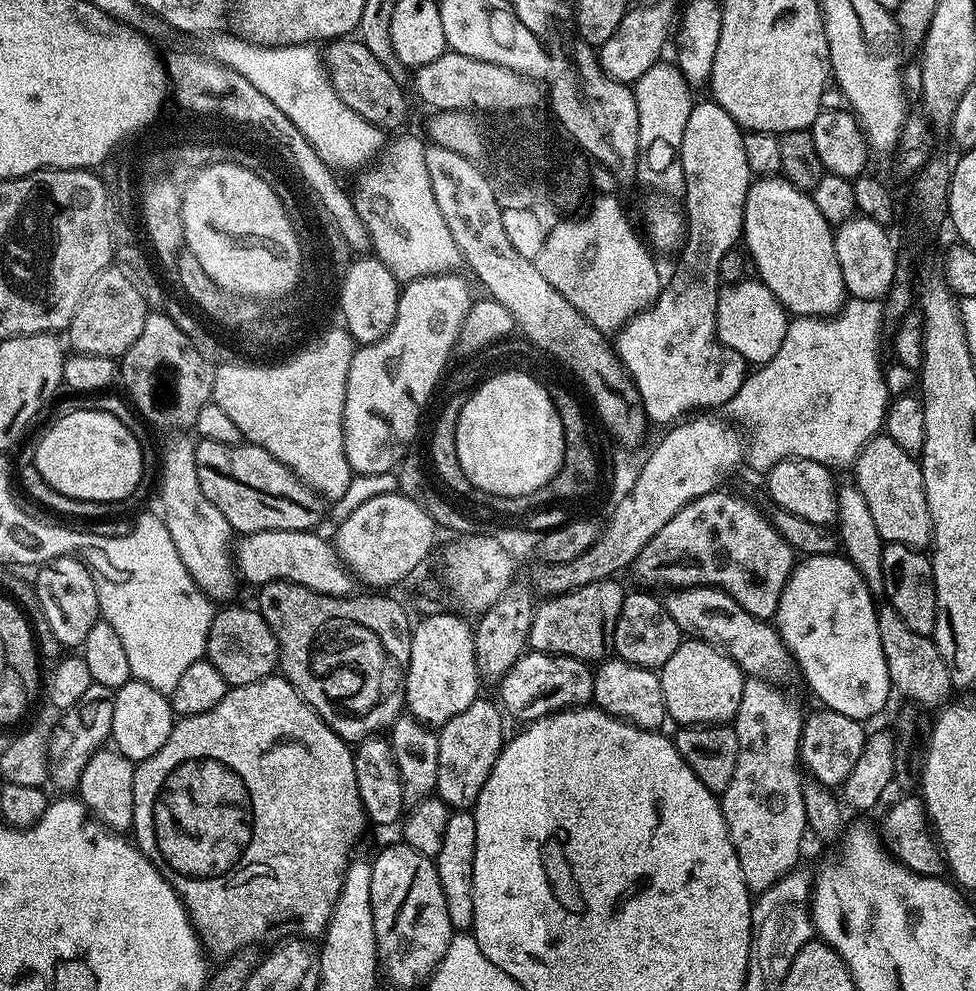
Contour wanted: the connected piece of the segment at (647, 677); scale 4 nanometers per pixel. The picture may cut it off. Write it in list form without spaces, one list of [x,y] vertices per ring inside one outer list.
[[[608,658],[595,665],[592,674],[592,700],[595,707],[626,720],[636,728],[663,729],[668,710],[662,698],[662,682],[651,668],[634,666],[619,658]]]

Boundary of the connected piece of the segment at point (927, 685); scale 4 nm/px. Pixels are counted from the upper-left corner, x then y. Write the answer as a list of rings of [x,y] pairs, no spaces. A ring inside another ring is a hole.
[[[886,602],[877,607],[876,617],[878,618],[878,638],[882,638],[887,683],[893,684],[904,695],[905,701],[917,706],[943,705],[951,697],[948,695],[954,692],[954,685],[950,678],[950,670],[938,650],[935,639],[932,636],[914,634],[914,630],[910,630],[910,626],[902,622],[898,610],[894,610],[894,606]]]

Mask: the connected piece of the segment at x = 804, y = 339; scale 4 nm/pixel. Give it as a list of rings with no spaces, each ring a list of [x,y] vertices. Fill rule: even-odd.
[[[852,298],[835,316],[801,316],[789,323],[778,354],[770,362],[749,371],[738,394],[726,406],[727,411],[732,411],[733,421],[741,425],[756,424],[756,452],[747,453],[747,467],[764,474],[783,460],[855,465],[862,449],[881,435],[890,403],[884,368],[880,364],[884,320],[886,308],[880,300]]]

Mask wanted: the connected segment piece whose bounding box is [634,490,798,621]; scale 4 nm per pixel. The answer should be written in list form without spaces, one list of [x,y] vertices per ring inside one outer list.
[[[724,491],[706,494],[680,510],[641,550],[634,571],[646,582],[658,581],[676,588],[720,588],[730,594],[730,598],[734,598],[742,610],[760,620],[771,621],[780,605],[784,587],[788,585],[798,563],[797,553],[769,517],[767,520],[750,501]]]

